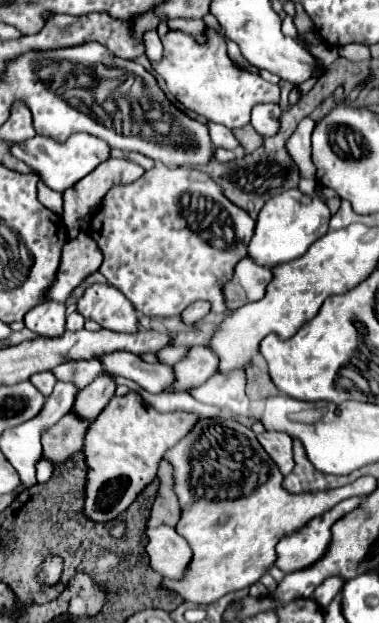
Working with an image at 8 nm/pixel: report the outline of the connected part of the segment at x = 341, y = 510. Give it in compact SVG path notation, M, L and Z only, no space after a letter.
M363 497L345 499L329 513L315 517L313 521L309 521L309 525L305 525L297 533L293 533L291 537L285 537L277 545L279 557L277 557L275 565L285 573L301 571L301 569L315 565L327 553L327 547L331 543L333 523L339 521L341 517L345 517L347 513L355 511L357 507L361 507L361 503L363 503Z

